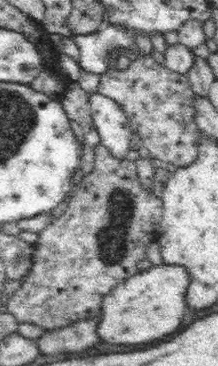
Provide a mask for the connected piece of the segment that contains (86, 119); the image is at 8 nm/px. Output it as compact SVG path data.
M78 81L72 82L65 89L60 103L71 122L79 124L82 128L84 143L91 147L99 146L101 142L93 125L88 93L80 88Z

